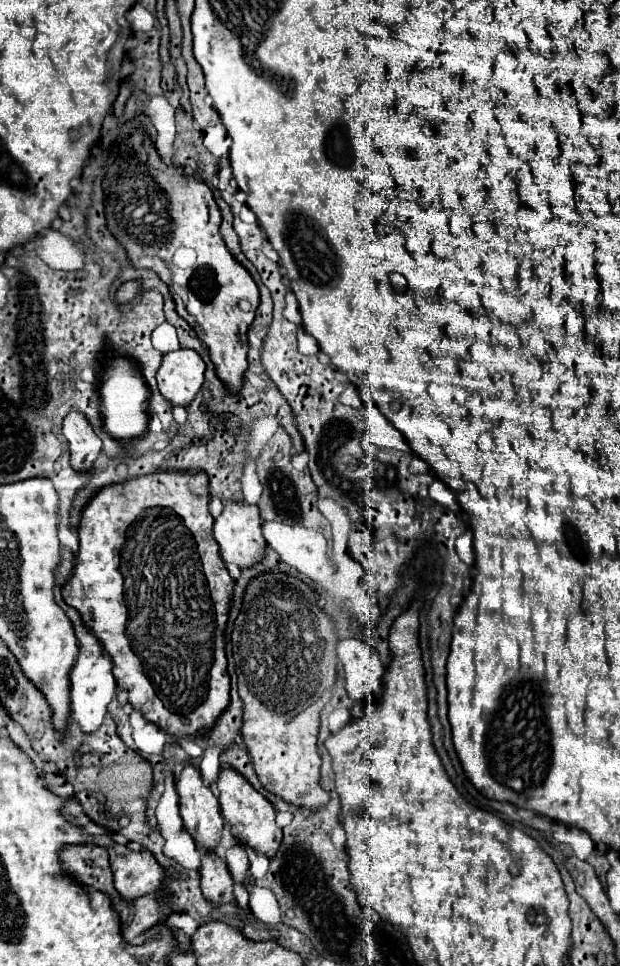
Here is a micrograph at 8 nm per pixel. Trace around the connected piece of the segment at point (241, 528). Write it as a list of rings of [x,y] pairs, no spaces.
[[[224,501],[222,513],[214,519],[214,539],[220,545],[220,555],[226,563],[234,563],[238,567],[250,567],[256,563],[266,547],[266,539],[260,531],[260,513],[256,505],[248,505],[244,501]]]

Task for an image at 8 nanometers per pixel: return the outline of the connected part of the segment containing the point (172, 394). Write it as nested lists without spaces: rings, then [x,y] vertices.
[[[194,349],[170,351],[162,357],[156,379],[172,405],[188,405],[204,383],[204,361]]]

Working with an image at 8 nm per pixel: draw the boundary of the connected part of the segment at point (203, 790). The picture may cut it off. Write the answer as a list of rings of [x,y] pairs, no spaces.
[[[184,763],[178,779],[176,779],[176,793],[180,797],[180,815],[184,821],[184,827],[190,831],[190,835],[194,837],[194,841],[210,851],[218,847],[218,841],[222,837],[222,811],[220,811],[220,803],[214,797],[214,793],[210,791],[210,787],[204,785],[202,773],[194,763]]]

